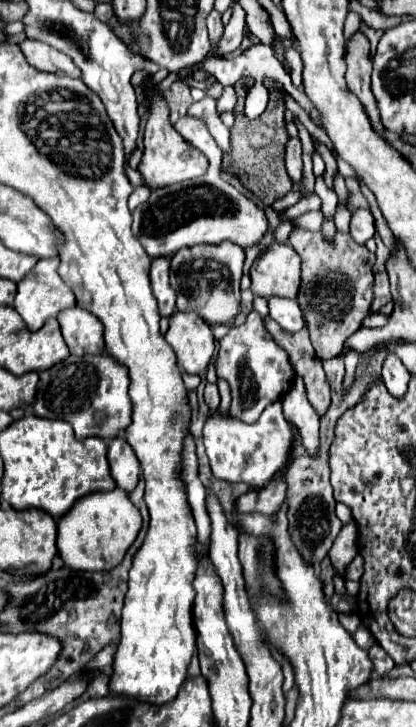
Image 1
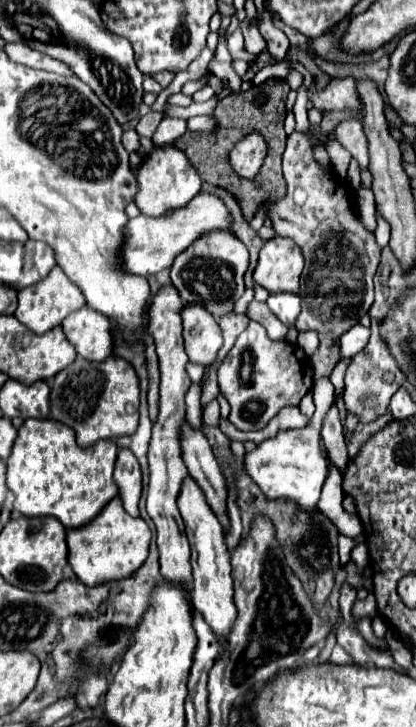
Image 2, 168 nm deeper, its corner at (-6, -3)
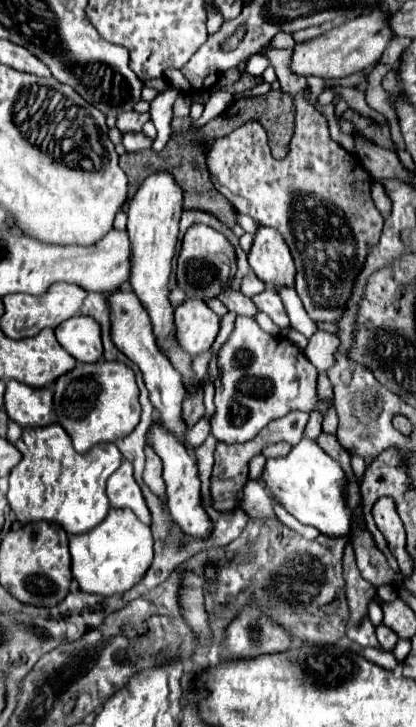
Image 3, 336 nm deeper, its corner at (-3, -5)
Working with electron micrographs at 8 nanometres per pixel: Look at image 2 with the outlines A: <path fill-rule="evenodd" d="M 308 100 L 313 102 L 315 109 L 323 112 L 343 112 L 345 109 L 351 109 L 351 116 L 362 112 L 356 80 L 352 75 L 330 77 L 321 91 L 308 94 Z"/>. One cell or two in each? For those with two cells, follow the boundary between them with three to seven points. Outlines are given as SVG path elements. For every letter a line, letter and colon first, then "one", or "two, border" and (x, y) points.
A: one

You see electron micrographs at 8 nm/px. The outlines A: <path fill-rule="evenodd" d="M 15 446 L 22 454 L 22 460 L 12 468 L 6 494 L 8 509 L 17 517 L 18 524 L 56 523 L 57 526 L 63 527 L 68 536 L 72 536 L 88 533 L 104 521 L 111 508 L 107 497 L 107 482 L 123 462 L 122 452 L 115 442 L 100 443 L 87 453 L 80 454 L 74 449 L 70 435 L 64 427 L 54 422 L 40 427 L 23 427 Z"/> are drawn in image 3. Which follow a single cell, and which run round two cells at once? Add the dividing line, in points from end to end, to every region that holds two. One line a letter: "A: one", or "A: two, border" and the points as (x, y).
A: one

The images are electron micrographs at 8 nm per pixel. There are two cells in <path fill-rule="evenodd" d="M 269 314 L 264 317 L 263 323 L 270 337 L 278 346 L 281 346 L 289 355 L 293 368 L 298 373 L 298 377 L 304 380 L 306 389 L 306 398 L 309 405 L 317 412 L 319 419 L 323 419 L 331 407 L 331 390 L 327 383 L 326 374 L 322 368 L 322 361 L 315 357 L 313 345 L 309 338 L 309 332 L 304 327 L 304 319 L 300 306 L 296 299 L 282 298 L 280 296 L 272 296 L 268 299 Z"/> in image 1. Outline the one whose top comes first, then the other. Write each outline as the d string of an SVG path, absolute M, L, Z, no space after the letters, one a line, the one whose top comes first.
M272 296L268 299L268 311L268 316L288 332L298 332L304 327L302 310L296 299Z
M268 315L264 317L263 323L273 341L289 355L298 377L304 380L309 405L317 412L319 419L323 419L331 407L331 390L322 361L315 357L308 330L303 327L298 332L288 332Z

